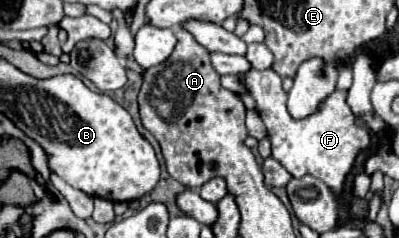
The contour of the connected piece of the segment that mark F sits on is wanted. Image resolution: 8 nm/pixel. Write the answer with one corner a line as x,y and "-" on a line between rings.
249,70
243,74
241,84
255,100
255,110
261,116
267,136
271,142
271,156
281,162
281,166
293,176
303,178
305,174
311,174
319,180
323,180
335,194
341,194
345,176
349,174
355,156
365,150
371,142
371,134
363,126
355,122
355,116
351,114
349,106
345,104
345,92
335,90
325,100
321,100
319,110
309,114
303,120
295,120
289,116
285,102
287,92
281,88
281,76
269,70

